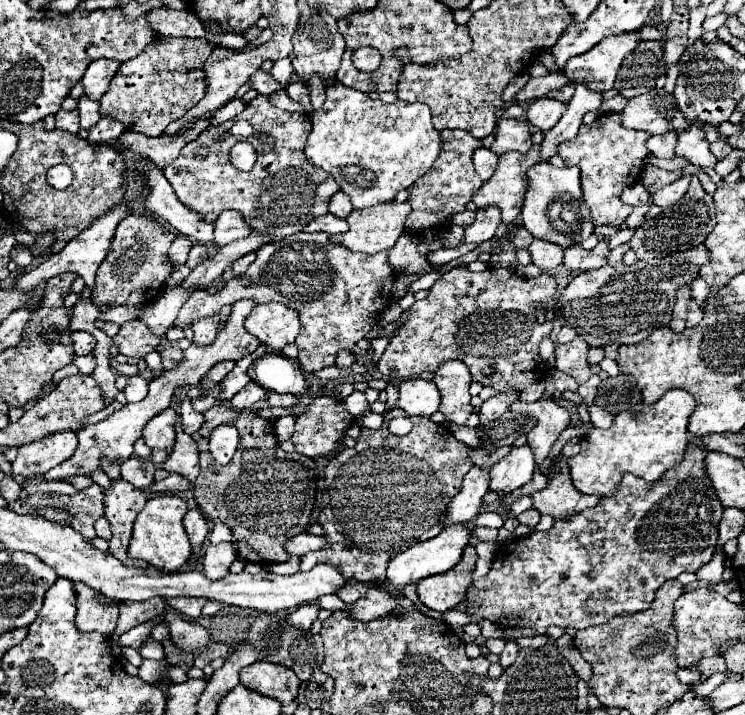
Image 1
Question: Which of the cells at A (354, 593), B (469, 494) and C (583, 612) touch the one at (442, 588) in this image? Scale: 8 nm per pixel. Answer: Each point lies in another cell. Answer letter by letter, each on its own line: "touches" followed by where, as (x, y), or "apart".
A: apart
B: apart
C: touches (467, 590)

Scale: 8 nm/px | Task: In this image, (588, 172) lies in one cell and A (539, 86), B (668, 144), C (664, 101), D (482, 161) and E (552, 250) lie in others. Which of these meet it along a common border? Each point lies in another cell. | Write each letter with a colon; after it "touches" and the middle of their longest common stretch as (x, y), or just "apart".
A: apart
B: touches (647, 147)
C: touches (632, 128)
D: apart
E: apart

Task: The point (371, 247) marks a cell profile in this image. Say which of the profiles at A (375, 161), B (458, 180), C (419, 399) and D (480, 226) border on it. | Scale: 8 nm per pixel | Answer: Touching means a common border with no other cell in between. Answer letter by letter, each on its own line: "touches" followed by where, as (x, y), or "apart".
A: touches (372, 205)
B: touches (407, 216)
C: apart
D: apart

